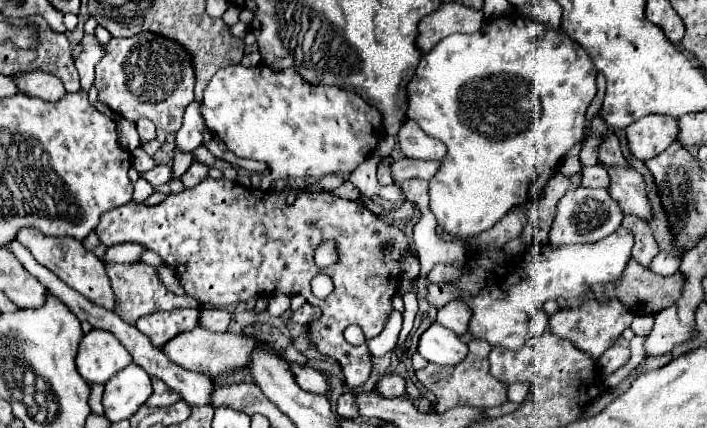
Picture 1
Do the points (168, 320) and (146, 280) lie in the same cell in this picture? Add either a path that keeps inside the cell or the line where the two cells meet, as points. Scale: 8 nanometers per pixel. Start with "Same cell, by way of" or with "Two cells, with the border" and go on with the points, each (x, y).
Two cells, with the border (135, 326), (136, 322), (141, 317), (156, 312), (181, 310), (184, 308), (200, 309)

